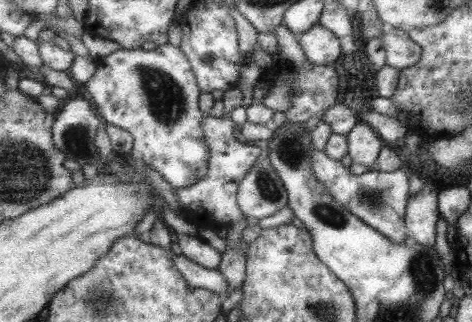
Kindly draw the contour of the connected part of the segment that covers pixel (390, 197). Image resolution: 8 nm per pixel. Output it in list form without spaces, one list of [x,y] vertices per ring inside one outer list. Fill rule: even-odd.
[[[319,149],[313,150],[311,164],[313,164],[315,179],[324,186],[329,196],[341,203],[354,216],[369,227],[377,229],[396,244],[410,239],[404,222],[410,198],[409,176],[401,168],[393,170],[393,172],[368,170],[357,175],[345,168],[341,161],[331,159],[324,150]]]

